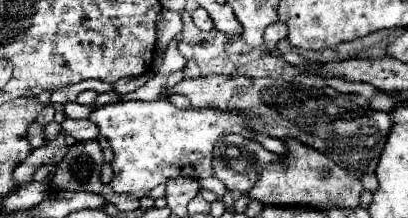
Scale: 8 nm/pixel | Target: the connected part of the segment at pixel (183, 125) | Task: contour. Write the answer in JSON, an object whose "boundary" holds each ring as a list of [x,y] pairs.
{"boundary":[[[167,99],[151,103],[125,101],[103,105],[89,115],[89,121],[99,125],[101,137],[105,137],[113,149],[113,179],[109,185],[115,193],[135,199],[149,197],[151,189],[171,177],[213,177],[213,147],[219,137],[235,133],[247,137],[249,141],[257,141],[255,133],[259,133],[259,129],[251,125],[251,115],[243,111],[221,111],[215,107],[177,109]]]}

